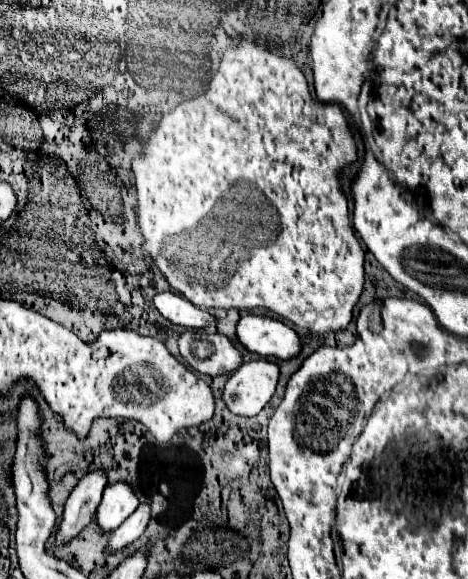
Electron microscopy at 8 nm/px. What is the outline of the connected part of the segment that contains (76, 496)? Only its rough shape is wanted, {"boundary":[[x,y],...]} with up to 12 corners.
{"boundary":[[107,471],[81,477],[65,503],[57,545],[73,539],[93,519]]}

